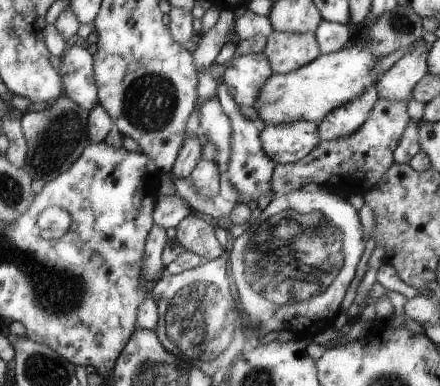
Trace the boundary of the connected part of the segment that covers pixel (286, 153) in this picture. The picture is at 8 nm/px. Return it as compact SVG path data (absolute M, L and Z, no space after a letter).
M296 121L291 123L279 123L279 125L267 125L260 131L260 141L267 157L276 164L290 164L299 161L302 157L309 155L322 140L319 135L317 122Z

